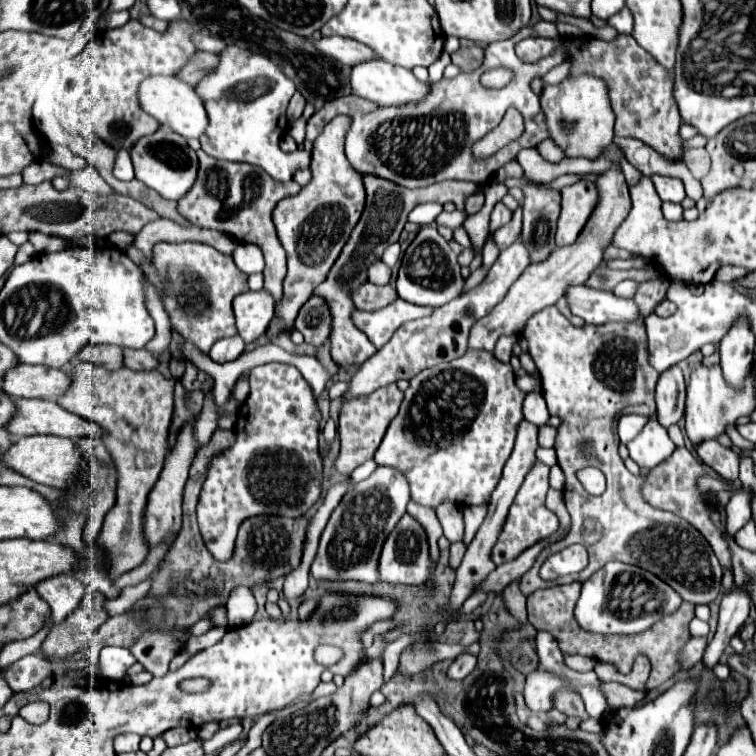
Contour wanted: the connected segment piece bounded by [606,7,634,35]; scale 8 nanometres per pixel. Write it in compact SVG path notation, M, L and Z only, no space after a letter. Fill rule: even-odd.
M624 7L618 15L612 15L608 21L606 21L610 27L614 27L618 33L632 33L632 25L634 25L634 21L632 21L632 13L628 11L628 7Z

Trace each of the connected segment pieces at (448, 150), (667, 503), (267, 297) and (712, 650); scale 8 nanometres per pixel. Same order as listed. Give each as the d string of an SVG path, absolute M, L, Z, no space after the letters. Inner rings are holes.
M538 21L536 25L520 29L512 39L492 43L484 49L484 63L480 69L472 73L456 75L454 79L440 79L430 83L430 91L420 103L406 103L396 107L382 107L358 95L346 95L344 99L330 99L324 103L320 111L316 111L306 125L306 137L314 141L324 125L334 115L352 115L352 127L346 139L346 157L352 167L360 173L376 175L388 179L400 187L418 189L428 187L432 183L440 183L444 179L466 179L474 183L488 183L488 179L508 161L516 159L518 151L524 147L538 147L540 141L548 139L548 127L544 123L544 113L540 107L540 97L532 93L530 81L534 77L542 77L552 67L560 65L564 59L562 51L556 51L550 57L540 59L538 63L524 63L516 57L514 47L518 41L526 37L558 37L558 29L554 23ZM490 69L508 69L512 71L512 81L502 89L486 89L480 85L482 73ZM508 107L516 107L524 117L524 133L510 145L496 151L496 155L488 159L478 159L472 155L472 145L480 141L488 131L492 131L504 117ZM394 119L396 119L396 137L394 137Z
M686 447L676 449L672 453L672 457L666 459L660 467L654 467L652 471L648 471L648 475L644 479L644 485L642 485L642 497L652 507L664 509L664 511L670 511L670 513L678 513L682 519L686 519L688 523L692 523L706 537L706 541L714 549L714 553L716 553L718 561L722 563L722 567L732 567L728 543L722 539L722 533L710 521L710 515L708 515L710 513L710 505L706 505L702 501L704 493L700 493L698 487L696 487L696 479L700 475L704 475L704 471L702 471L702 465L694 459L694 455Z
M266 289L246 291L234 299L234 315L238 333L246 343L254 343L268 329L274 317L274 299Z
M734 587L730 593L722 597L718 629L702 657L706 669L712 669L716 663L720 663L730 639L740 631L740 627L748 619L750 605L752 605L752 595L746 587Z

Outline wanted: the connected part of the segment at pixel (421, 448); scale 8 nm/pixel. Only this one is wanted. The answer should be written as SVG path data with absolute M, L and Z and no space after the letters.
M468 349L462 357L418 373L404 393L400 413L390 423L374 459L378 465L392 465L404 471L412 499L438 507L438 503L450 499L460 505L488 505L490 495L496 489L504 463L508 461L516 427L524 419L522 401L524 393L514 385L514 371L510 363L498 361L490 351Z

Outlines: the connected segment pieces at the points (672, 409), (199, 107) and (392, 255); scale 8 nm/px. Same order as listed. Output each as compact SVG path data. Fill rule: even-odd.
M678 365L670 367L668 371L660 373L658 385L656 385L656 415L658 423L664 427L670 427L678 423L678 419L684 415L684 377Z
M172 75L146 77L138 87L138 101L140 101L140 107L148 115L152 115L160 125L180 133L186 139L200 137L204 133L204 127L208 125L202 99L196 95L196 91L192 91L192 87L188 83L180 81L178 77L172 77Z
M392 243L392 245L386 247L386 251L384 251L384 255L382 255L382 261L384 261L388 267L394 267L396 261L398 261L398 257L400 257L400 245L398 245L398 243Z

